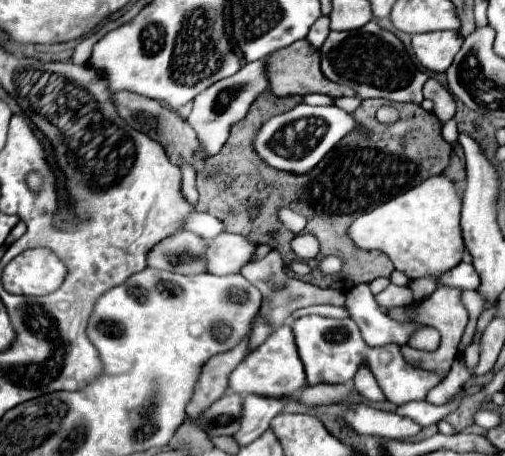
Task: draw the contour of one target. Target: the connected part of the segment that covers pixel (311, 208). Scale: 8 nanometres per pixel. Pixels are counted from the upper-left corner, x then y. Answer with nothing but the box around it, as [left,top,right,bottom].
[197,93,453,289]

